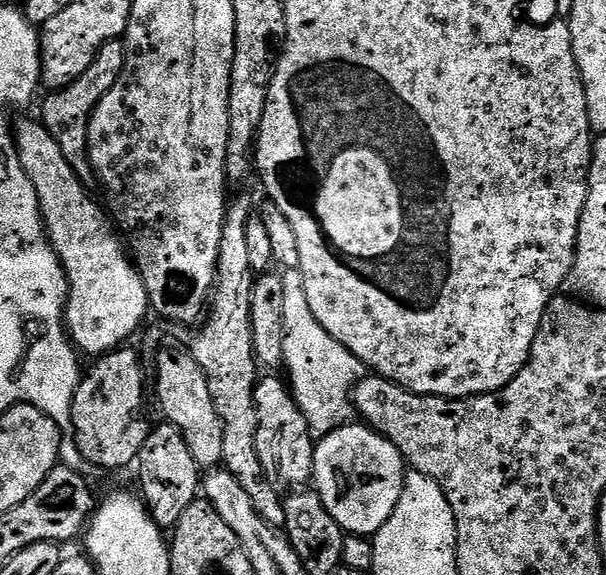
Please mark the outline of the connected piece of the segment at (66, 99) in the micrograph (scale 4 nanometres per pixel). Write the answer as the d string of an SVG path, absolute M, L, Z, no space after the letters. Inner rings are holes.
M116 40L105 43L97 52L93 64L81 72L77 80L69 85L63 86L60 90L50 91L43 102L43 115L41 121L45 129L57 140L61 152L65 152L65 160L69 160L71 167L77 172L79 179L87 184L92 181L93 171L91 161L87 159L87 125L91 119L91 113L97 108L97 104L117 84L119 73L127 63L127 48L122 41Z

